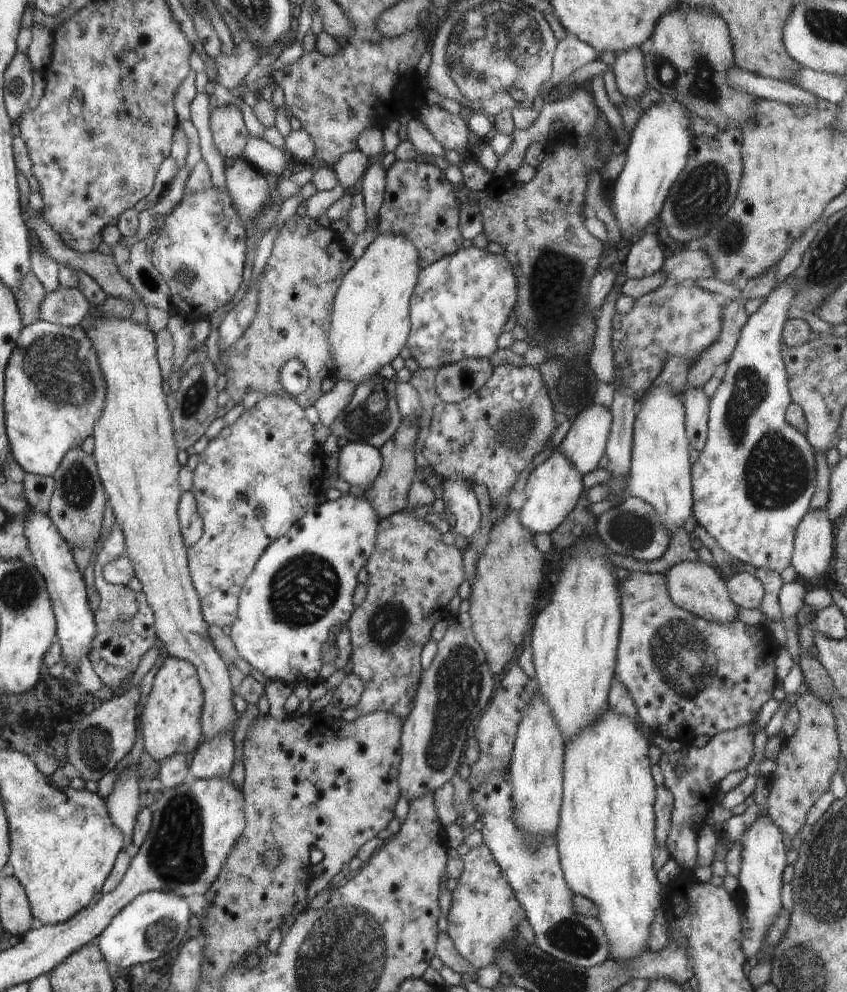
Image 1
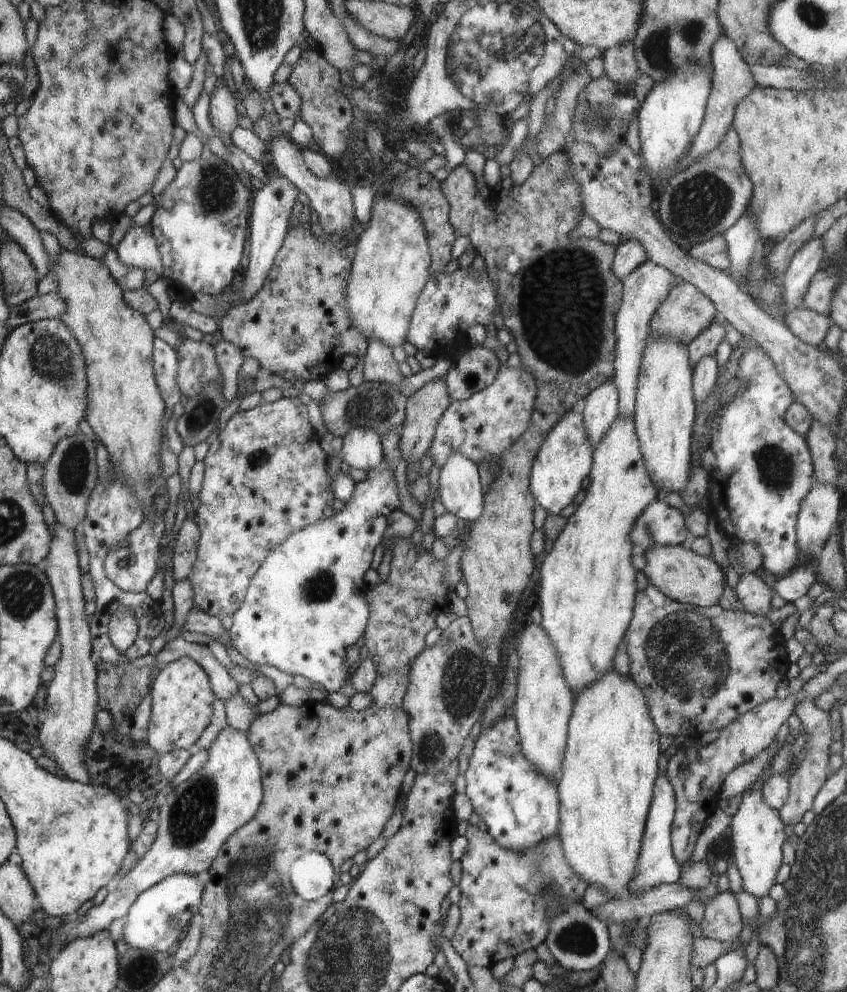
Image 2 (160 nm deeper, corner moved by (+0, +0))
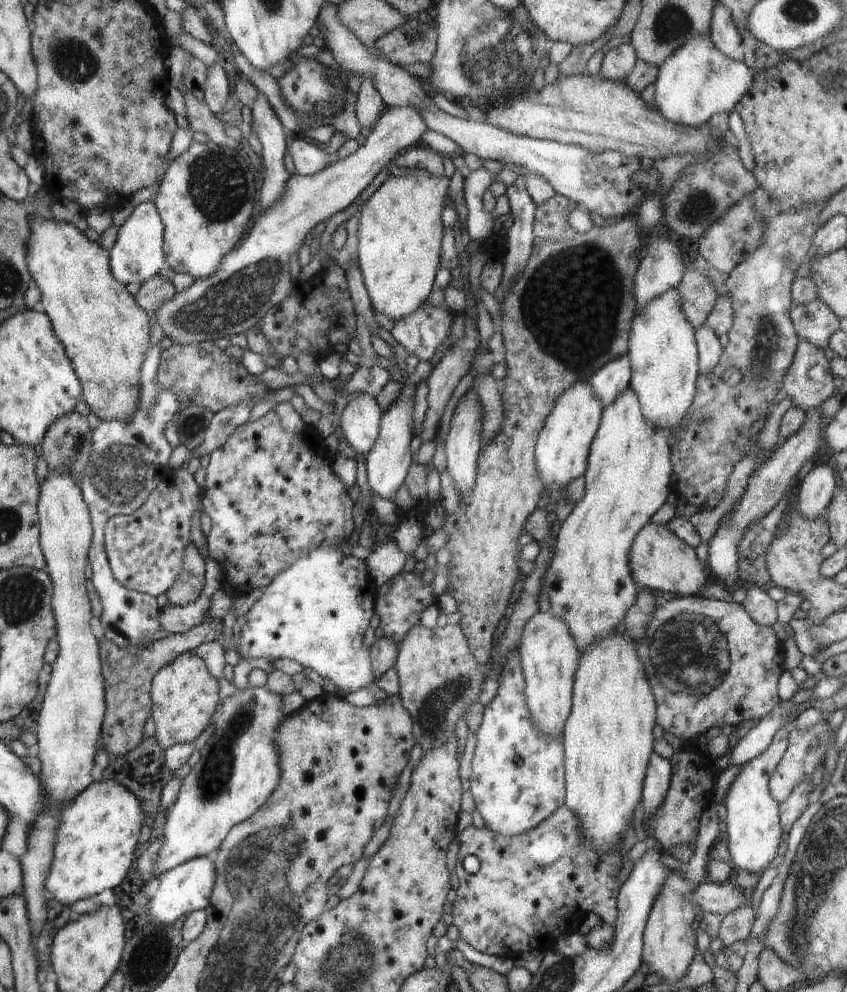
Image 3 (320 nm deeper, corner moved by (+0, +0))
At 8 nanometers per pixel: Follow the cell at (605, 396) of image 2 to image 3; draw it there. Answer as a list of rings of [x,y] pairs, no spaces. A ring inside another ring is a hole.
[[[626,355],[608,361],[588,380],[594,394],[597,394],[605,409],[614,399],[629,387],[631,381],[631,360]]]

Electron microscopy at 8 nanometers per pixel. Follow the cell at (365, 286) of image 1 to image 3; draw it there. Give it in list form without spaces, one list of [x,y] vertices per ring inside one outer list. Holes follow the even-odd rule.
[[[414,169],[410,171],[410,174],[404,176],[389,175],[388,179],[380,185],[362,206],[358,227],[358,267],[362,273],[363,281],[372,303],[371,305],[374,306],[378,312],[386,314],[386,316],[392,320],[394,320],[394,318],[401,319],[406,315],[411,315],[424,304],[426,298],[428,298],[430,292],[432,292],[432,285],[434,284],[434,278],[436,278],[436,272],[438,272],[438,269],[441,267],[441,244],[445,226],[442,225],[440,216],[442,210],[446,207],[444,198],[446,198],[448,186],[449,178],[445,174],[435,175],[434,173],[428,172],[426,169]]]

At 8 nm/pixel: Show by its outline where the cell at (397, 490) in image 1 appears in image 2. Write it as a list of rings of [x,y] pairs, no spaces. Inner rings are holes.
[[[444,377],[435,379],[422,386],[420,390],[414,394],[407,394],[405,405],[405,420],[400,430],[399,449],[402,459],[408,466],[412,462],[420,462],[420,459],[427,454],[430,449],[430,444],[434,440],[434,432],[438,426],[438,420],[442,417],[444,410],[451,404],[446,384],[444,384]]]

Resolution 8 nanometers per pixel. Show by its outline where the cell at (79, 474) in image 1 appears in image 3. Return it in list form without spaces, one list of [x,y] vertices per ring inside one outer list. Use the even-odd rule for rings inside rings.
[[[74,411],[54,420],[42,440],[42,450],[50,471],[70,471],[79,482],[90,456],[90,426],[86,417]]]

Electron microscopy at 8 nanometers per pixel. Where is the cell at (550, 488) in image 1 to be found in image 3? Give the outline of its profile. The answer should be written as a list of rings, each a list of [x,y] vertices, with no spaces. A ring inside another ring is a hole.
[[[577,381],[557,398],[535,444],[535,463],[539,479],[543,480],[543,493],[539,498],[538,507],[544,509],[548,503],[552,503],[554,491],[561,491],[570,481],[585,474],[587,455],[603,410],[601,398],[594,394],[591,384],[586,381]]]

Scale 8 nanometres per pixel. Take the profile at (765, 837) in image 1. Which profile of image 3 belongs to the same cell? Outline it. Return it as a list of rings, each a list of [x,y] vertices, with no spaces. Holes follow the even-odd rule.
[[[780,728],[772,737],[768,748],[742,765],[725,794],[726,832],[728,833],[731,862],[736,870],[762,874],[768,863],[777,856],[778,846],[784,834],[779,817],[779,804],[770,794],[769,778],[775,771],[789,743],[790,729]]]

